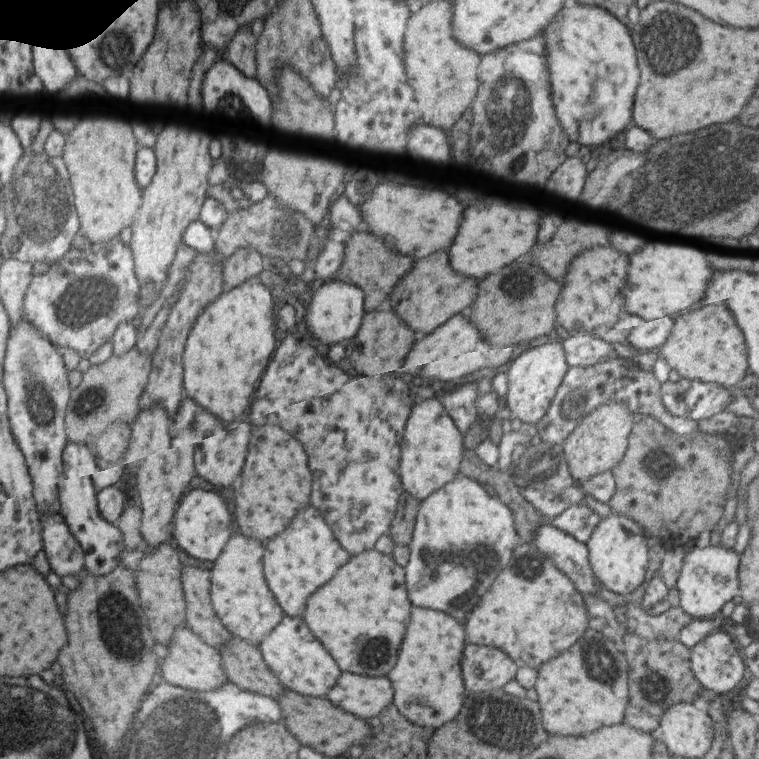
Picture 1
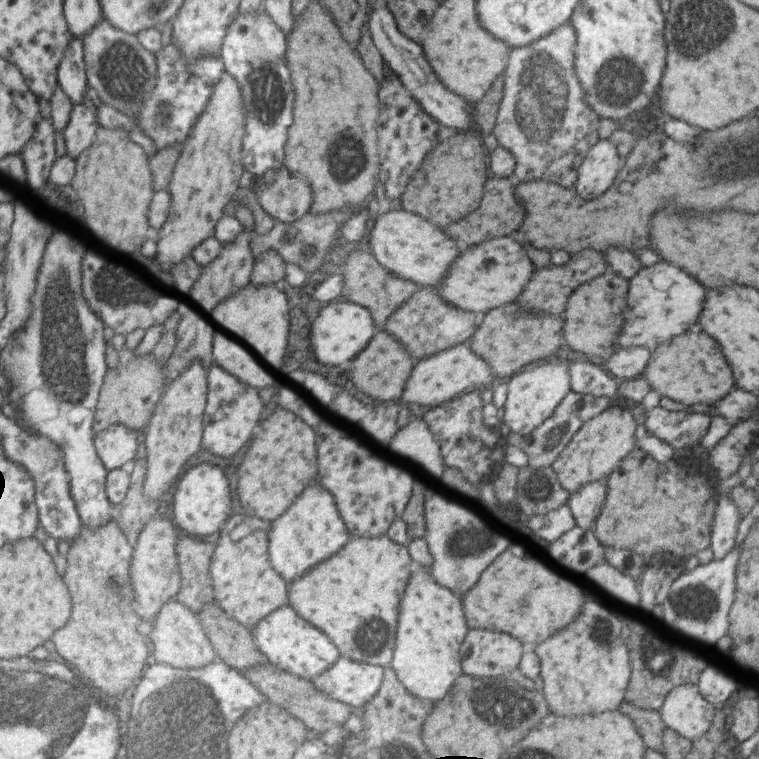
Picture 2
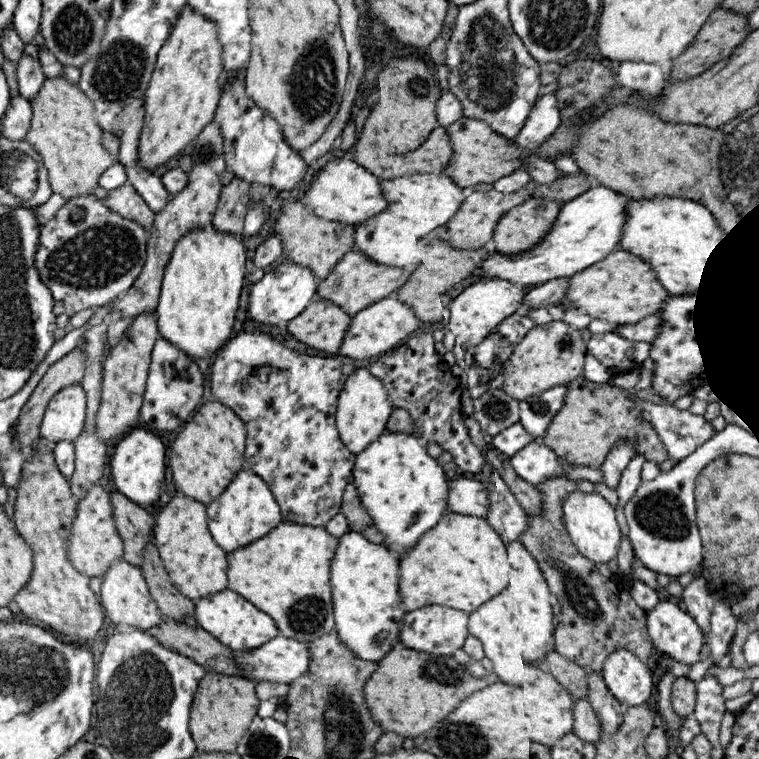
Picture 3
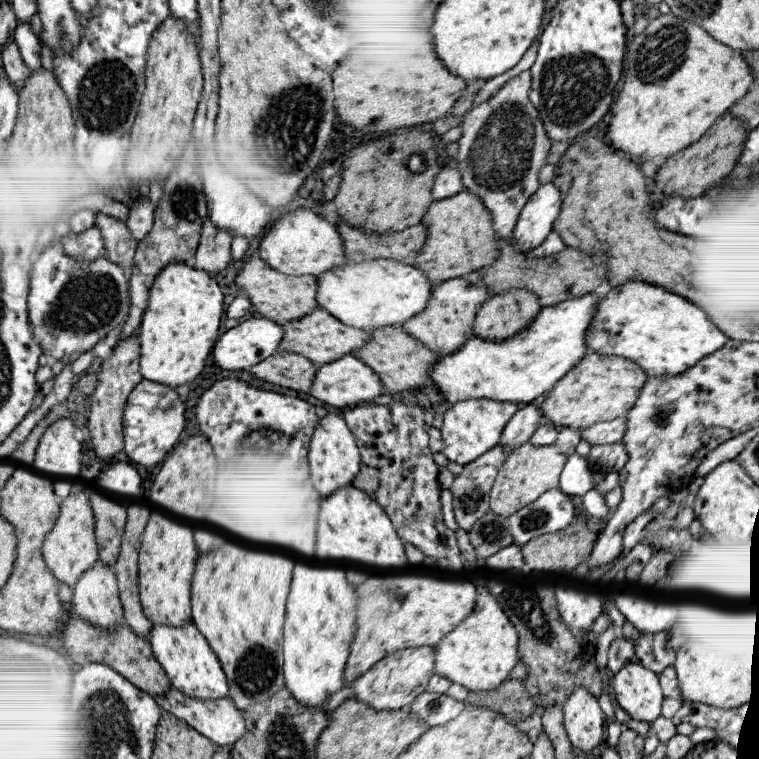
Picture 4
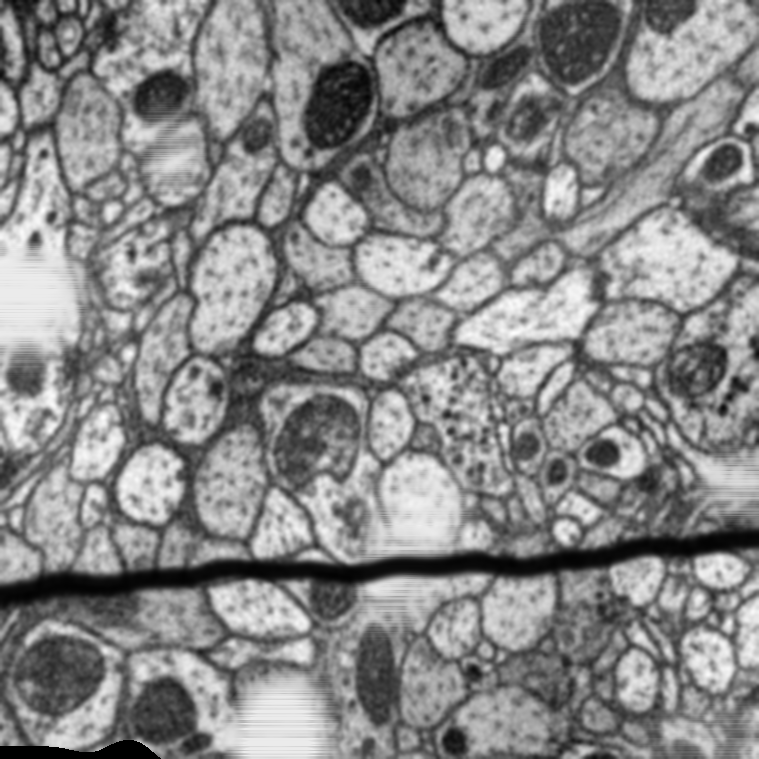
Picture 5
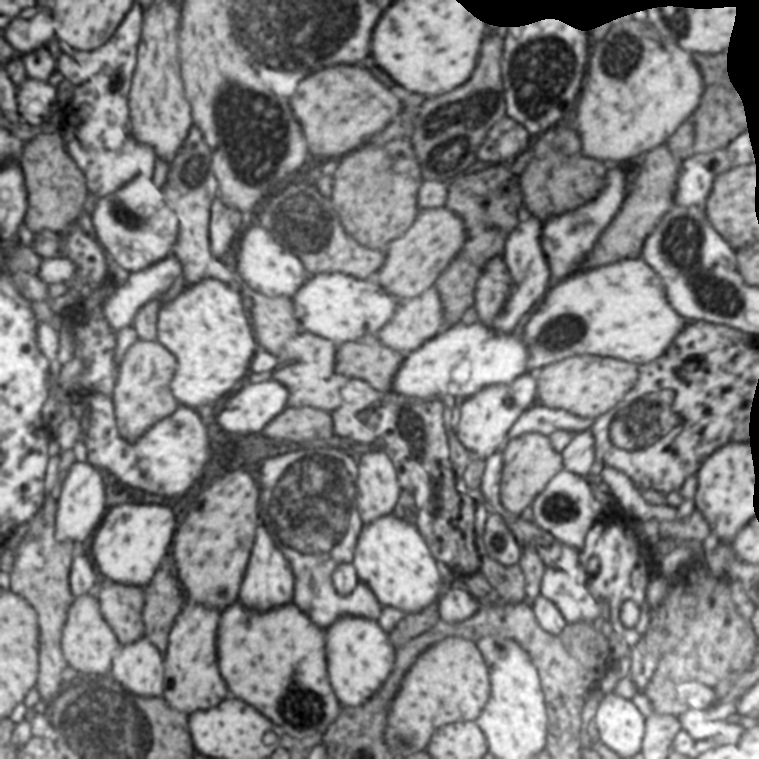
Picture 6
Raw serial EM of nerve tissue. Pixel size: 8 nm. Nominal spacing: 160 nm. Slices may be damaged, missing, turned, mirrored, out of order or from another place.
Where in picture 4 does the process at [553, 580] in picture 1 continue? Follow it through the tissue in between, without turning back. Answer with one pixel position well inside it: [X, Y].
[421, 601]

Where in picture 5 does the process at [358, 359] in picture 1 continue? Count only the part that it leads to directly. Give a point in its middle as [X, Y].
[332, 356]

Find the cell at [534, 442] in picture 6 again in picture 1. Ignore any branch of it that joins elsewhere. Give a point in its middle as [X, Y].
[599, 443]

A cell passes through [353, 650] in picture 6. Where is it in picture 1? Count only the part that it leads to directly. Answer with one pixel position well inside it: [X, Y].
[428, 688]

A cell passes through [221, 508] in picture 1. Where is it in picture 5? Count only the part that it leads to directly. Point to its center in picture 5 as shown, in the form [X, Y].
[148, 488]

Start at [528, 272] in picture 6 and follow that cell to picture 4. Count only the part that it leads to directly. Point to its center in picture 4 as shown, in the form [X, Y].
[534, 223]

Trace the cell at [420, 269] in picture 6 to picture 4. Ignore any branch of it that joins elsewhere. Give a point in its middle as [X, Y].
[458, 240]

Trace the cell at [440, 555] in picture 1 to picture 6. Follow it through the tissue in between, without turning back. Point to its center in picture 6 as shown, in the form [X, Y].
[395, 562]

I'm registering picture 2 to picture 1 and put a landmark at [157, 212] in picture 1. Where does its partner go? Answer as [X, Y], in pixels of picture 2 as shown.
[172, 237]

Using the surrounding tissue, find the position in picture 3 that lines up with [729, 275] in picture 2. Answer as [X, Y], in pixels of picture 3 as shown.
[674, 199]

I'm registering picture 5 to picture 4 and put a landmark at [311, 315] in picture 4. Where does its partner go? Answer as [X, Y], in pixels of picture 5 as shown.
[363, 291]

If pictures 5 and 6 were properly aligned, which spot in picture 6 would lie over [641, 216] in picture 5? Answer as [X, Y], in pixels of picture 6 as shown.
[614, 273]

